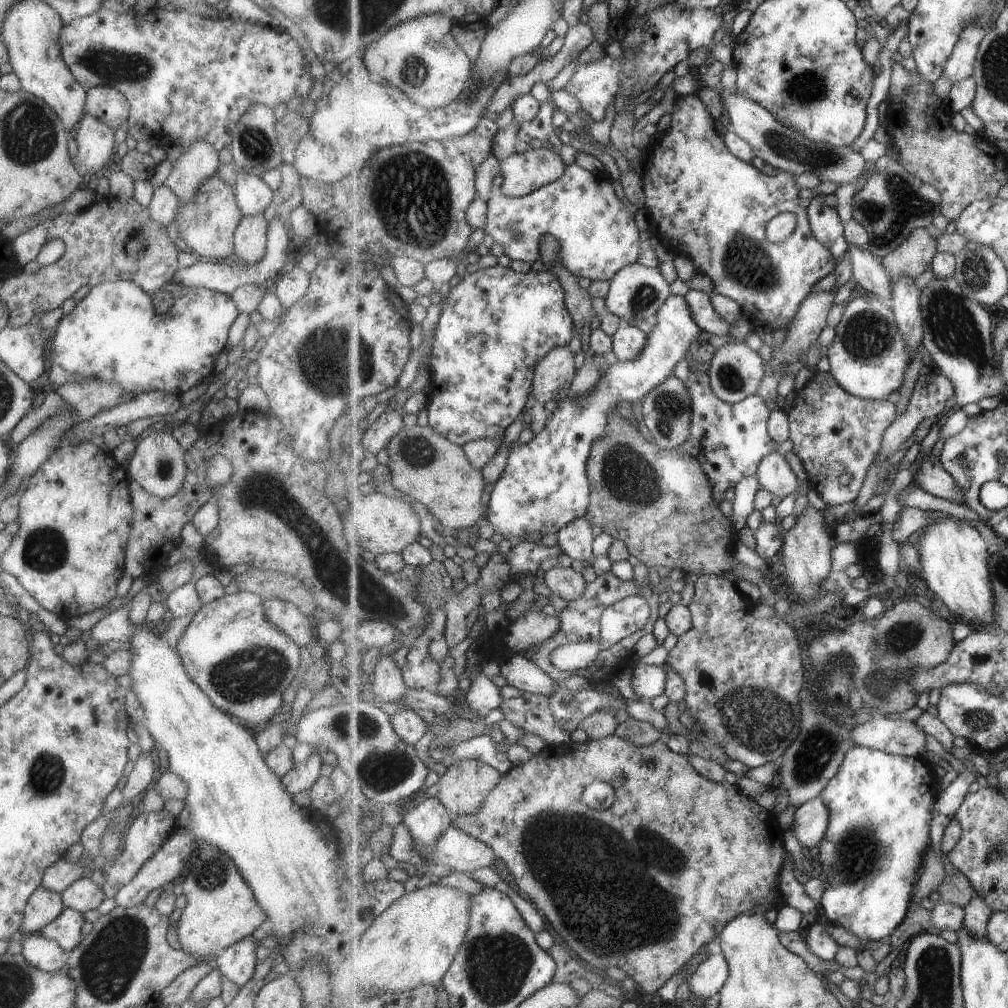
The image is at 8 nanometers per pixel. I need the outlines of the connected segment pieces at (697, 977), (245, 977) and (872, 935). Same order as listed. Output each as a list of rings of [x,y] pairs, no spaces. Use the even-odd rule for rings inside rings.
[[[722,952],[719,955],[710,955],[689,979],[694,994],[709,1000],[722,992],[730,975],[730,961]]]
[[[252,936],[243,938],[226,947],[224,952],[214,957],[213,964],[222,975],[235,985],[243,987],[255,973],[257,967],[256,945]]]
[[[854,747],[847,755],[840,772],[833,778],[828,788],[821,795],[831,810],[831,819],[827,838],[821,842],[821,860],[823,872],[830,877],[826,882],[826,889],[822,896],[822,906],[829,921],[850,929],[854,934],[865,941],[882,941],[884,938],[894,937],[895,930],[906,920],[913,903],[914,882],[920,878],[923,871],[926,856],[932,851],[932,822],[934,822],[934,810],[936,810],[936,798],[943,790],[940,779],[930,763],[923,757],[907,757],[896,753],[887,753],[880,749],[870,747]]]

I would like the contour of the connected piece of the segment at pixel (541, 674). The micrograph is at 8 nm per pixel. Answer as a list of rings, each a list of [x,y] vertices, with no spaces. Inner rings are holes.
[[[522,654],[512,656],[508,662],[504,662],[502,674],[510,685],[525,692],[554,694],[562,686],[562,683],[548,676],[532,659]]]

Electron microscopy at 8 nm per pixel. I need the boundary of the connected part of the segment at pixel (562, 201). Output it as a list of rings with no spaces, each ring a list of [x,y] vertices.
[[[576,162],[567,165],[566,174],[556,182],[547,184],[523,197],[509,197],[495,192],[489,201],[489,223],[485,228],[494,240],[505,247],[506,253],[513,260],[526,260],[531,263],[544,261],[542,239],[554,236],[560,242],[561,260],[556,267],[566,265],[576,277],[593,280],[612,280],[625,266],[638,263],[647,247],[638,228],[636,212],[639,206],[616,194],[616,186],[608,180],[605,171],[595,173],[586,170]]]

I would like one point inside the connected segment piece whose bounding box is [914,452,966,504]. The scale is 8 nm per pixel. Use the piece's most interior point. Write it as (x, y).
(933, 476)

